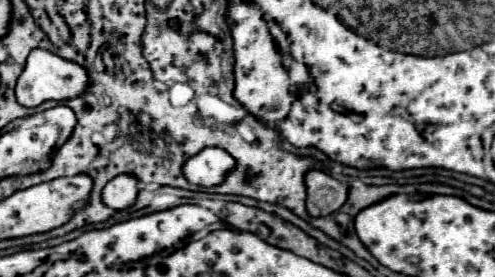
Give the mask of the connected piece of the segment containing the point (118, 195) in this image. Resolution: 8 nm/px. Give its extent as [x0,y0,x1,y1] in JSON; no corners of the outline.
[103,174,139,210]

